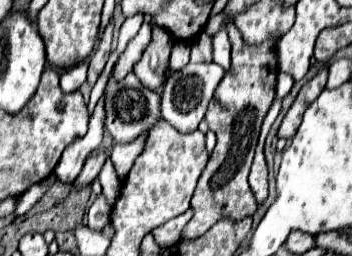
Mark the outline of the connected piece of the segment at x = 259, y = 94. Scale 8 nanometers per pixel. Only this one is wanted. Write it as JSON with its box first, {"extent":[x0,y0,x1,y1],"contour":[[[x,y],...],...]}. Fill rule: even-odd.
{"extent":[181,22,277,240],"contour":[[[229,22],[229,38],[231,38],[231,68],[225,72],[221,84],[217,86],[213,100],[209,102],[205,120],[209,130],[217,136],[217,146],[209,156],[209,162],[197,182],[191,208],[193,218],[181,232],[181,240],[195,240],[203,236],[217,220],[231,218],[241,220],[252,216],[258,208],[253,192],[247,184],[249,168],[253,164],[255,146],[261,122],[275,100],[275,78],[277,78],[277,40],[275,34],[271,40],[263,44],[247,44],[241,32]]]}

